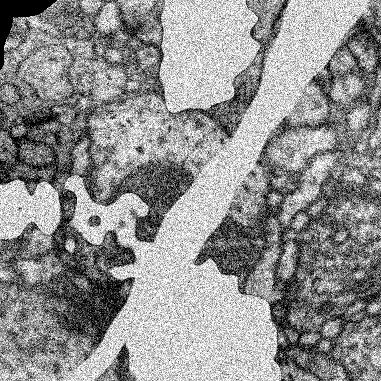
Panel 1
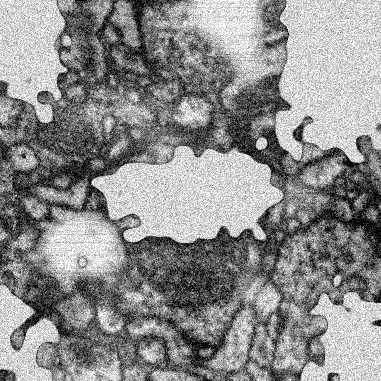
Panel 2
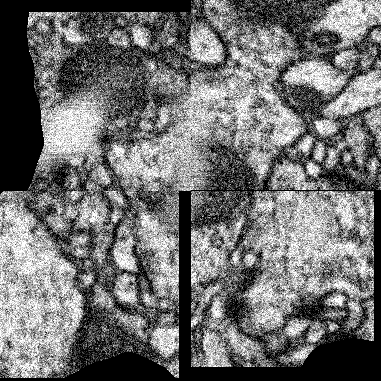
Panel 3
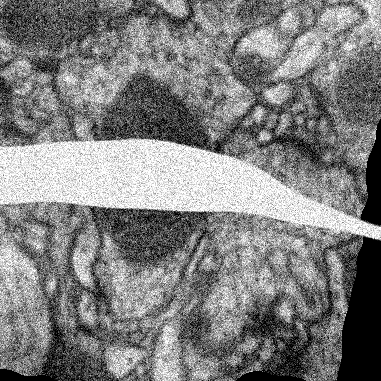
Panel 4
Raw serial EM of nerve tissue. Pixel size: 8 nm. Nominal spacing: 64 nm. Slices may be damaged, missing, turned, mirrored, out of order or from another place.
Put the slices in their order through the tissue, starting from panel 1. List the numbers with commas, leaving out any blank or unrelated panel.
1, 2, 4, 3

